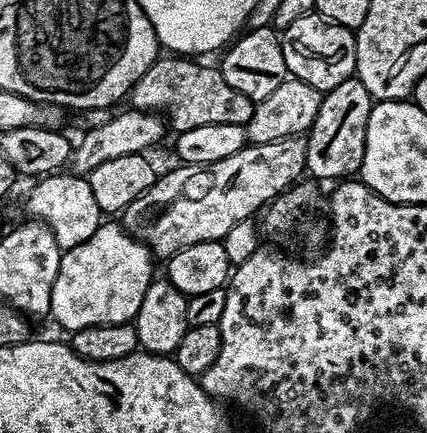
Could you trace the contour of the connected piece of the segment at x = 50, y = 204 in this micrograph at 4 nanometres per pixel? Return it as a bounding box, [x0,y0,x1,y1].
[26,172,104,251]

